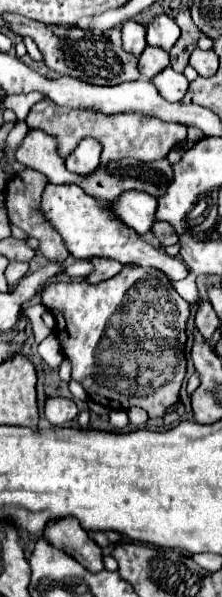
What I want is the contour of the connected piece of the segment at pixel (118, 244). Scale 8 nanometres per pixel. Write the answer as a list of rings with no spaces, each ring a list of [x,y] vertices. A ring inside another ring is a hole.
[[[47,183],[39,209],[43,211],[43,217],[51,223],[51,227],[61,235],[67,251],[75,259],[105,257],[105,259],[115,259],[119,263],[139,263],[143,267],[157,267],[165,271],[171,281],[179,281],[187,275],[187,267],[181,259],[169,257],[165,249],[145,243],[135,231],[119,223],[119,219],[115,219],[107,211],[107,205],[109,205],[107,201],[97,201],[89,197],[79,185]]]

